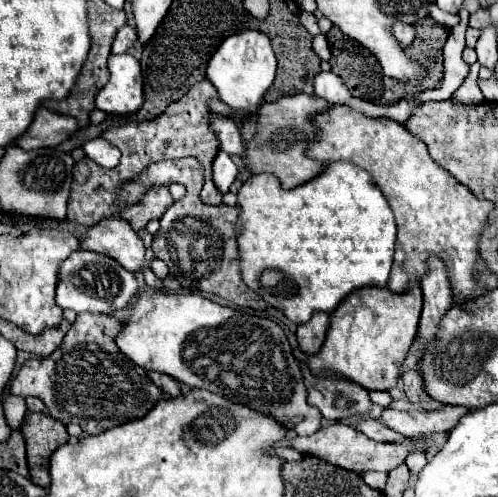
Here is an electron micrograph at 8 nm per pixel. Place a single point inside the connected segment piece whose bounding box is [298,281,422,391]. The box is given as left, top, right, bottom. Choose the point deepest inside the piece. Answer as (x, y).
(370, 332)

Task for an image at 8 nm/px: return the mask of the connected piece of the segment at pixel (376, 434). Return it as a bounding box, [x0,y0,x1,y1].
[354,419,406,441]

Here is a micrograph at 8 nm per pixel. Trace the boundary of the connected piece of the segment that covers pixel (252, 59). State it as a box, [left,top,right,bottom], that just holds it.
[206,31,276,111]

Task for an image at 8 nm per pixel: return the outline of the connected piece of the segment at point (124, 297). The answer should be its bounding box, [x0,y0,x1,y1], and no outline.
[56,251,138,313]

